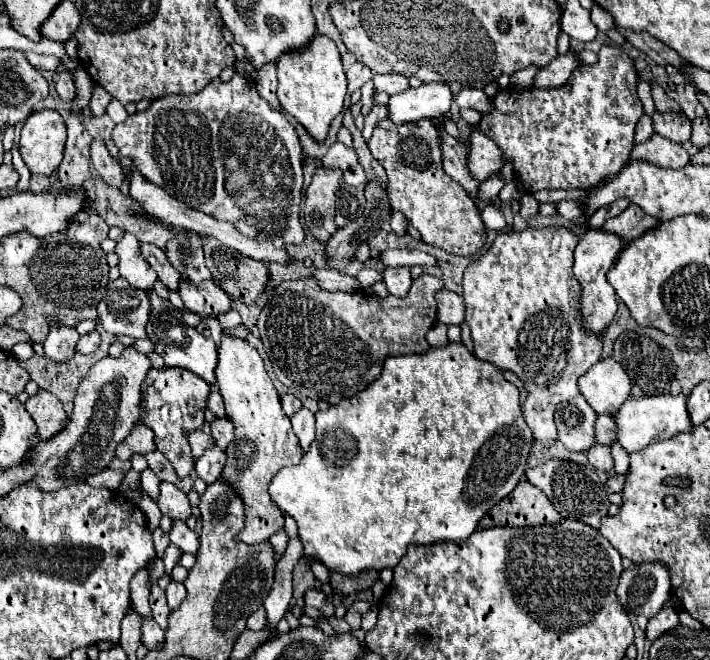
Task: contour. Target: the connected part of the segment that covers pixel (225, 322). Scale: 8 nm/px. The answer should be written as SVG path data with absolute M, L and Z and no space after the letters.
M231 309L228 313L223 313L218 316L220 320L220 324L223 329L233 328L238 324L242 324L242 318L239 313L233 309Z

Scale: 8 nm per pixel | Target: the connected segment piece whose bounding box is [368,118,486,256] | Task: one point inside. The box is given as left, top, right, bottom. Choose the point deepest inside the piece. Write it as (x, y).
(439, 208)

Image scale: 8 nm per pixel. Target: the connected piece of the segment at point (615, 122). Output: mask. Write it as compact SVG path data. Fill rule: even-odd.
M602 46L598 52L598 62L576 68L576 72L568 78L568 84L562 84L560 88L500 90L492 98L492 110L482 114L480 124L472 126L472 132L480 130L484 136L494 140L494 144L502 150L504 164L512 162L516 182L526 194L534 194L538 190L588 190L618 174L630 158L634 148L634 128L644 114L636 94L636 82L638 74L634 60L620 46Z

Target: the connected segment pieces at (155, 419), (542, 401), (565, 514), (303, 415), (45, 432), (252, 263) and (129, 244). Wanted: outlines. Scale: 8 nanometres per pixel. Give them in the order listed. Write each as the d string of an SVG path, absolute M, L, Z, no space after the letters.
M150 368L144 384L142 384L142 408L140 408L140 420L156 434L156 448L168 456L172 462L176 474L180 478L186 478L190 470L194 468L194 458L190 454L190 446L182 430L194 432L202 428L204 424L204 410L206 410L206 398L210 394L210 384L206 380L200 380L194 372L188 372L184 368Z
M566 226L510 230L496 236L484 256L474 260L464 272L464 302L466 322L472 330L474 356L500 370L514 372L526 386L528 398L522 406L524 418L534 434L534 440L550 446L556 440L554 410L556 404L576 398L578 378L584 376L602 354L602 334L584 332L580 316L580 284L572 274L574 248L578 238Z
M552 458L542 466L536 468L528 468L526 470L526 478L530 484L534 484L536 488L540 488L548 500L554 504L554 508L560 512L562 518L570 518L570 520L578 520L584 522L592 528L600 528L600 520L608 516L608 486L600 480L600 474L596 468L592 468L592 464L588 464L588 460L582 462L566 462L560 458Z
M300 408L290 420L292 420L292 428L296 436L300 438L300 446L306 452L316 438L314 436L314 412L310 412L308 408Z
M38 390L34 396L30 396L26 400L24 406L38 426L38 438L40 440L50 440L68 422L68 416L62 408L62 402L46 390Z
M204 236L204 254L214 282L230 296L252 304L258 294L264 292L268 270L262 262L236 254L232 252L232 248L208 236Z
M124 232L124 236L116 242L116 250L114 252L118 254L120 276L124 280L128 280L136 288L150 290L158 276L150 268L150 264L142 258L142 254L140 254L140 242L136 240L136 236Z

